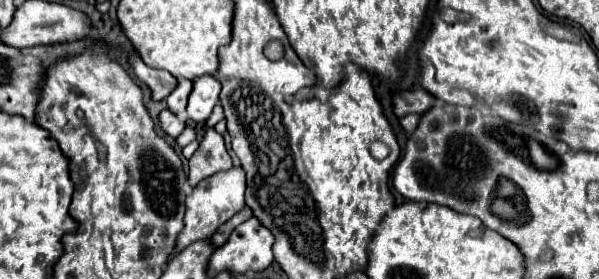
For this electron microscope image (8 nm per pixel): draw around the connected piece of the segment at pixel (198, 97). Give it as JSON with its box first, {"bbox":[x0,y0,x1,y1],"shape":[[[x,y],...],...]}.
{"bbox":[187,76,221,122],"shape":[[[201,76],[193,80],[193,90],[189,94],[187,114],[193,122],[205,122],[219,100],[221,82],[213,76]]]}

